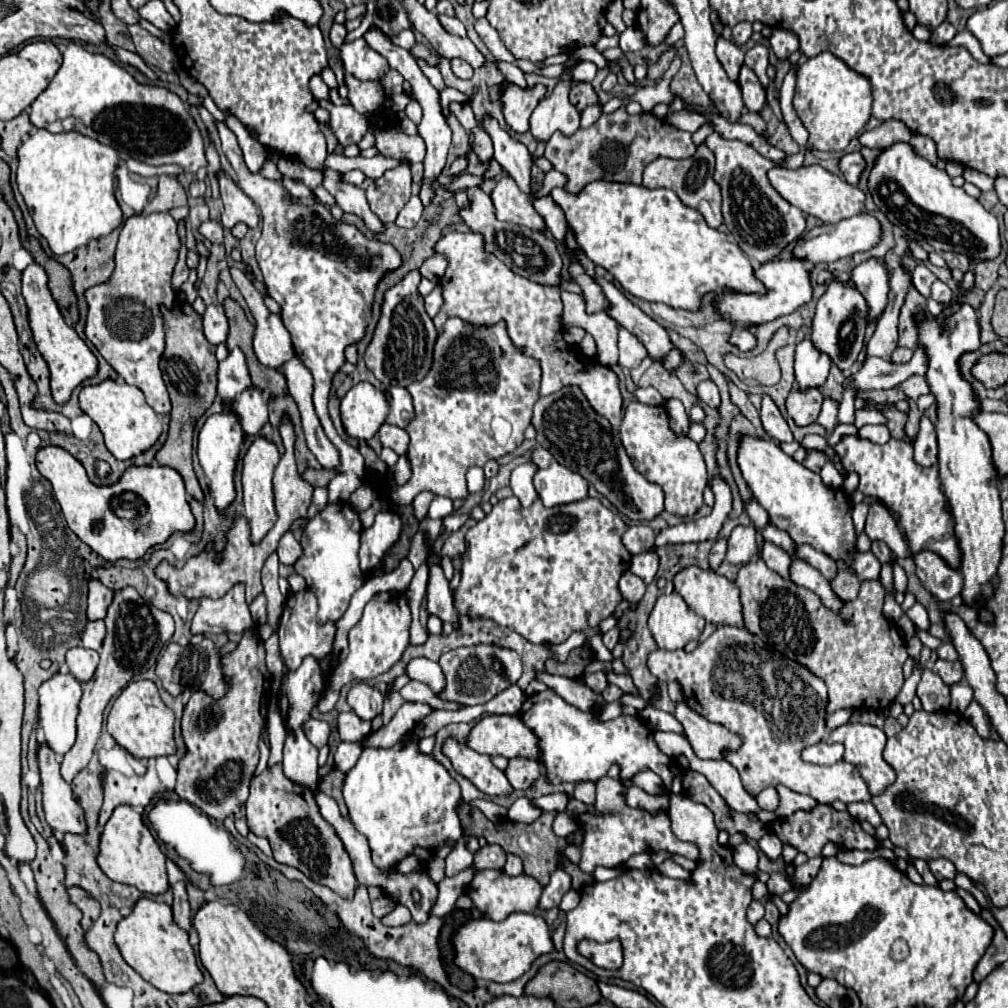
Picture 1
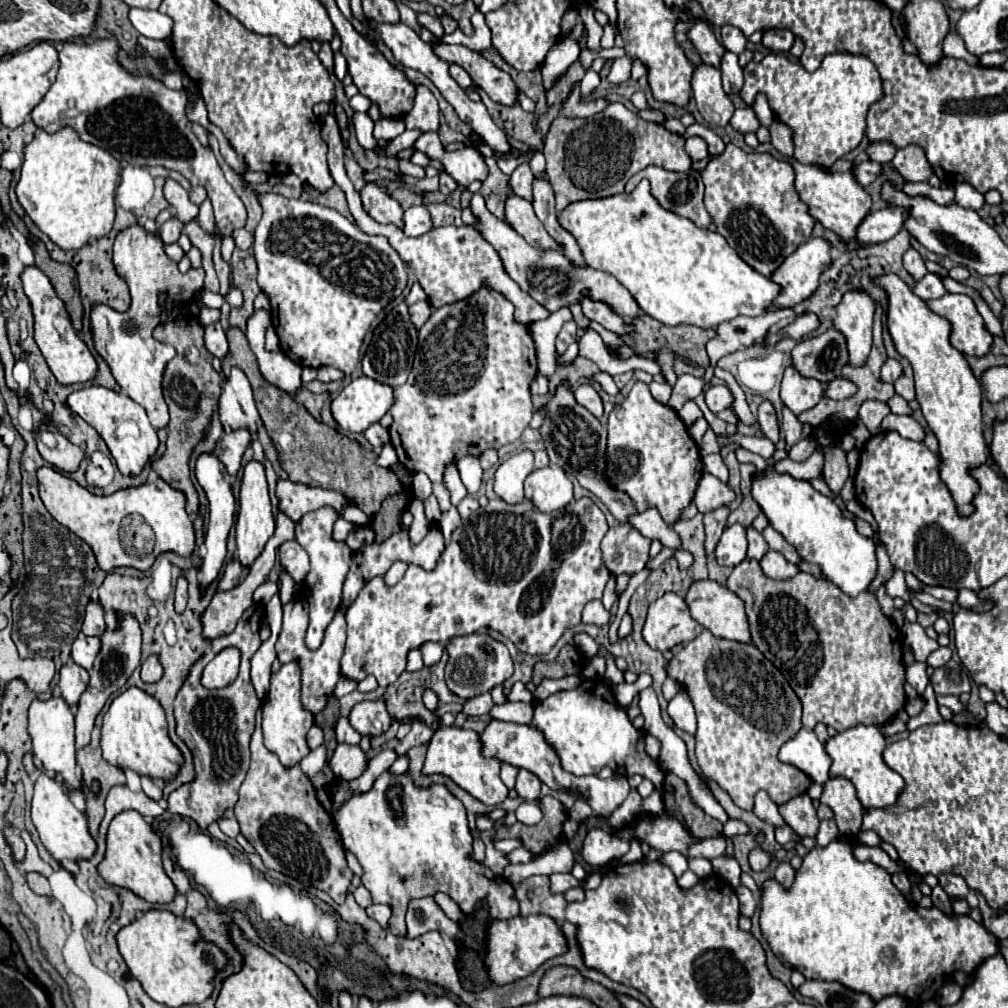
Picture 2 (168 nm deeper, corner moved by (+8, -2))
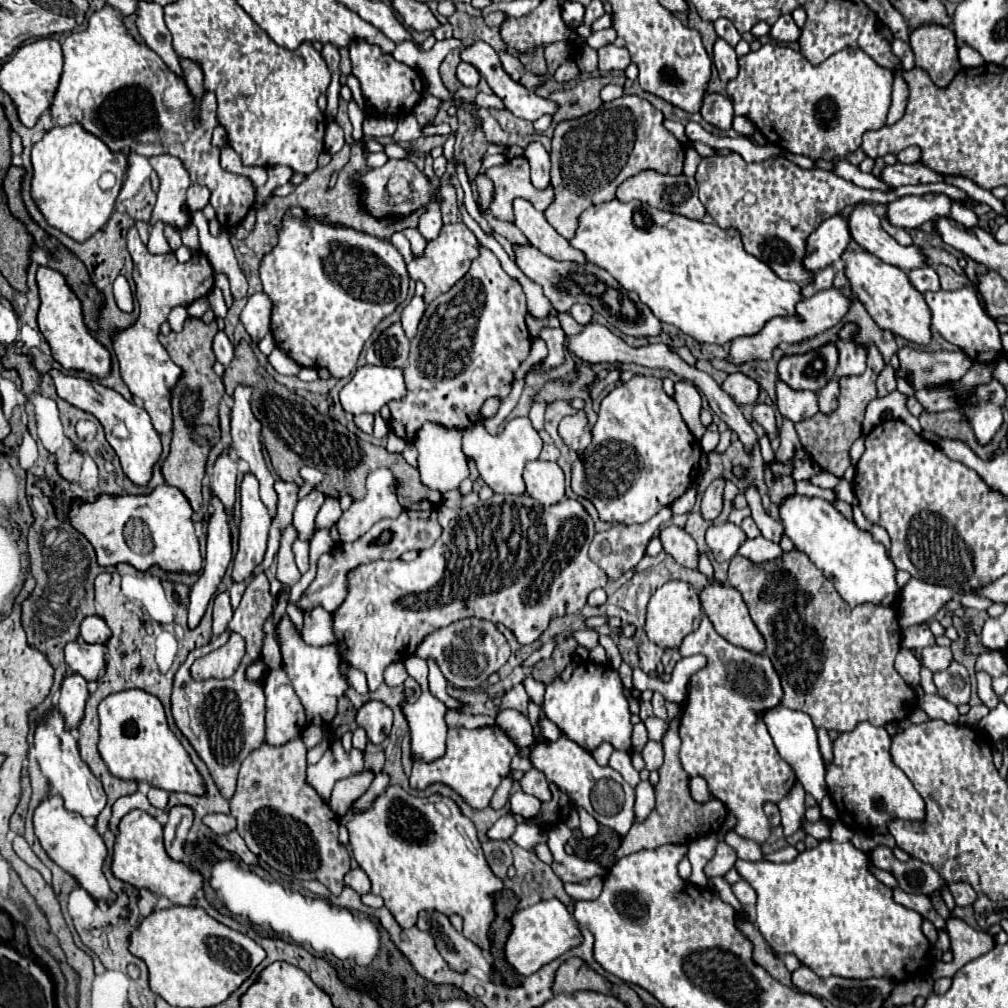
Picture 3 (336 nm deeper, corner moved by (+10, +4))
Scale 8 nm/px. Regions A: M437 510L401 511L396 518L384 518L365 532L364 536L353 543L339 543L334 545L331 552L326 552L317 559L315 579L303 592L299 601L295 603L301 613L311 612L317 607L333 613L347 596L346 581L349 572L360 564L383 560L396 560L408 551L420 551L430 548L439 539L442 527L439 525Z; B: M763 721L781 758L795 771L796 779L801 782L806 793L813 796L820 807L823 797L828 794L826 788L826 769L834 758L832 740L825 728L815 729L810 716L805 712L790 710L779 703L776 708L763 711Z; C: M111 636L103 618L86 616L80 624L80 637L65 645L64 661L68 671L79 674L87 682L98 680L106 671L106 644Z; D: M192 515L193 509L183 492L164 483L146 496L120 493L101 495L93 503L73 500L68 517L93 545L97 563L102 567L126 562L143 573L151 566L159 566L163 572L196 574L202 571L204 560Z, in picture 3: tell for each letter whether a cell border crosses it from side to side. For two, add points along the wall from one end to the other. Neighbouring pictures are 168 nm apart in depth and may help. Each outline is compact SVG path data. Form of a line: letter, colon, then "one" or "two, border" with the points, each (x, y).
A: one
B: two, border (816, 729), (818, 748), (826, 768)
C: two, border (79, 637), (88, 643), (105, 645)
D: one

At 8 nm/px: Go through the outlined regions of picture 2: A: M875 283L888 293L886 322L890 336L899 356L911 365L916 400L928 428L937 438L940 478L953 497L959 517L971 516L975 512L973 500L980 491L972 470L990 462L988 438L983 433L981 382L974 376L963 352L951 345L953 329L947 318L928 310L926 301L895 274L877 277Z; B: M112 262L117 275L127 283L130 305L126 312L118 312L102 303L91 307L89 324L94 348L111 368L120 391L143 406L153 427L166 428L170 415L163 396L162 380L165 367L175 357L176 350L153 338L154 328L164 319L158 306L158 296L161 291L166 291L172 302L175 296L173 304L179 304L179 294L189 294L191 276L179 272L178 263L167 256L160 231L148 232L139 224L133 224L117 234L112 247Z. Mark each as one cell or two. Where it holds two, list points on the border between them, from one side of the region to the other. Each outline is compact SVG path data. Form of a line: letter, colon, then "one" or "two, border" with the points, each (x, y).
A: one
B: one

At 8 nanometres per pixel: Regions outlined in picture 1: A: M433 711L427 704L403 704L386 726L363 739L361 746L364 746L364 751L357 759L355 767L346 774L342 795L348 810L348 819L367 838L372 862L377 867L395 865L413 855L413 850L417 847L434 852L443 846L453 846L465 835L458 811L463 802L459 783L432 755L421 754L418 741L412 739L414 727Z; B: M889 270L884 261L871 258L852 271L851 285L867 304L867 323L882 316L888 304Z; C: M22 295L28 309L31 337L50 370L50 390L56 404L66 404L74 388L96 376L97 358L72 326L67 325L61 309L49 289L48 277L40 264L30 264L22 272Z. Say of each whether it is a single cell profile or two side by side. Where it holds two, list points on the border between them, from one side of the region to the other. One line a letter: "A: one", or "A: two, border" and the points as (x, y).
A: two, border (411, 733), (408, 732), (391, 747), (364, 747)
B: one
C: one

